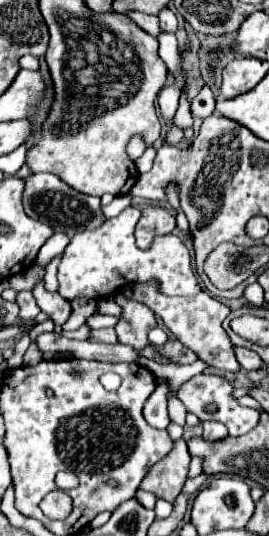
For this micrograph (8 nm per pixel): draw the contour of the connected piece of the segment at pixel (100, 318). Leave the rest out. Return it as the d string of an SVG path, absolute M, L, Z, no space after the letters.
M92 315L90 319L88 319L88 325L92 327L92 329L96 329L96 327L114 327L116 325L116 321L120 321L121 316L112 316L112 315Z

